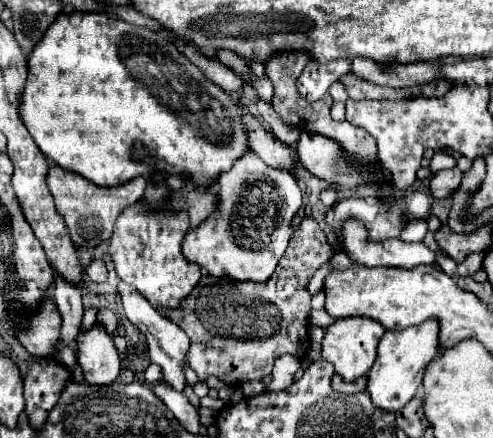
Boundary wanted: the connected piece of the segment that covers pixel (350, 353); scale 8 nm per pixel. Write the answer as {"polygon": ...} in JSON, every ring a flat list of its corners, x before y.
{"polygon":[[341,318,335,320,331,326,325,328,325,338,323,338,323,358,335,366,335,372,343,376,345,382,353,382,355,378,367,374,375,362,375,352,381,336,385,334,385,328,377,320,369,318]]}

